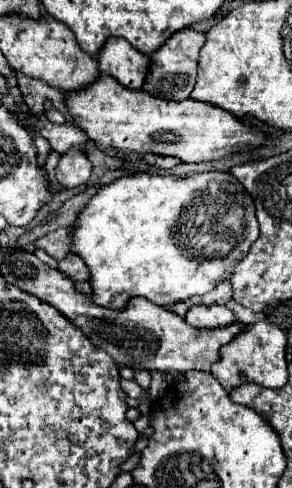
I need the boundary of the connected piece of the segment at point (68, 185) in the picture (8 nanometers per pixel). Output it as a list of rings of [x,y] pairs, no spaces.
[[[69,151],[67,155],[61,155],[61,161],[55,169],[57,181],[63,189],[75,189],[89,181],[91,177],[91,161],[81,151]]]

